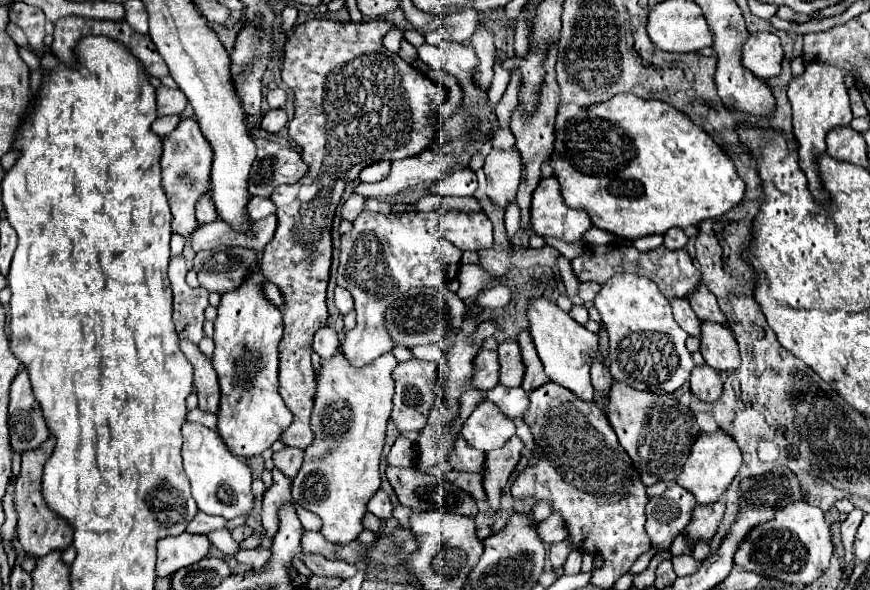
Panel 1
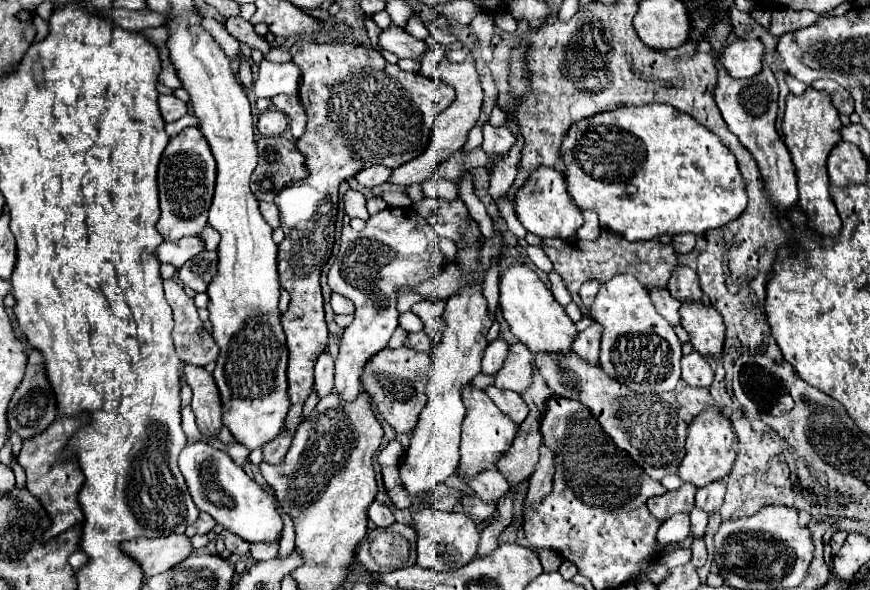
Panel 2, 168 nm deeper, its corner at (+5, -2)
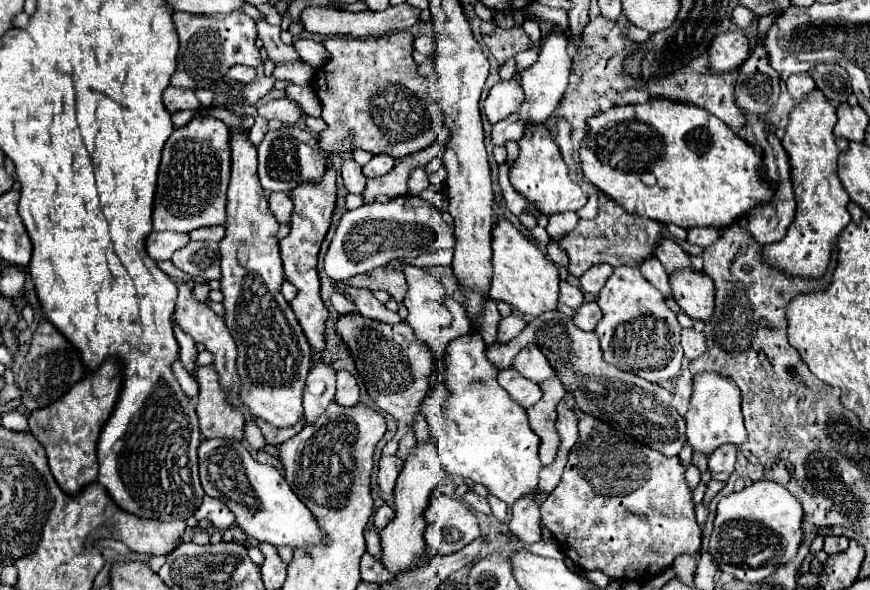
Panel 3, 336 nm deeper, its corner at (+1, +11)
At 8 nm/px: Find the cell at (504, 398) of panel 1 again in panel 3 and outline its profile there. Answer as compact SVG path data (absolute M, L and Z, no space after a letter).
M502 369L498 373L498 383L510 393L510 397L520 403L524 409L532 407L536 401L540 401L542 391L536 383L528 381L526 377L518 375L518 371L514 369Z

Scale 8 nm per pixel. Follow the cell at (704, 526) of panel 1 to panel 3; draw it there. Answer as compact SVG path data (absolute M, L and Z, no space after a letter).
M726 445L714 451L714 455L708 457L708 469L712 473L712 479L716 481L728 481L728 477L734 471L734 461L736 461L736 447Z

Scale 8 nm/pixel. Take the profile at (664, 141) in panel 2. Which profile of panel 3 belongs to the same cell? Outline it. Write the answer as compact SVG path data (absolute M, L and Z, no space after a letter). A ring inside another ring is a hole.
M650 97L646 103L638 103L638 105L620 105L620 107L612 107L610 111L604 111L604 113L598 113L598 115L592 115L586 119L586 139L584 139L584 145L580 147L580 167L582 167L582 173L584 177L596 185L604 195L608 195L610 199L614 199L626 213L630 215L640 215L640 217L648 217L648 219L654 219L658 223L674 223L678 227L716 227L716 229L722 229L742 217L746 217L746 213L750 209L754 209L756 205L772 199L774 191L770 189L768 181L762 181L762 157L744 141L740 139L738 135L734 135L726 123L722 123L718 117L710 115L708 111L700 109L698 105L692 105L692 103L686 103L686 101L672 101L672 99L658 99L658 97ZM646 175L652 175L654 181L648 185L644 183L644 177Z

